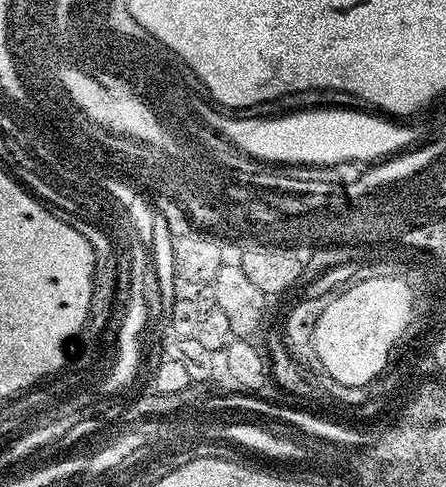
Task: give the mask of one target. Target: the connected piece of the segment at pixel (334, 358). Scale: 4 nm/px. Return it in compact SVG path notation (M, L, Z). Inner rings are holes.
M402 276L366 277L362 282L354 281L348 287L342 288L333 300L326 300L320 312L318 322L314 324L313 341L318 351L316 364L326 375L347 387L371 384L372 373L380 367L379 359L384 359L389 354L389 344L393 337L401 333L406 318L413 315L410 306L410 286Z

